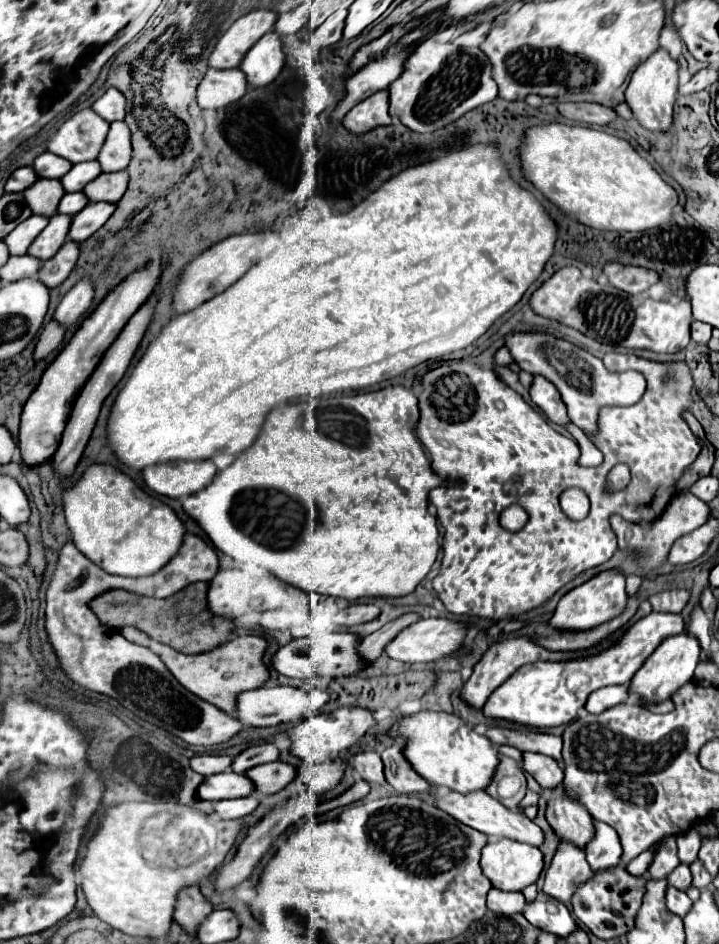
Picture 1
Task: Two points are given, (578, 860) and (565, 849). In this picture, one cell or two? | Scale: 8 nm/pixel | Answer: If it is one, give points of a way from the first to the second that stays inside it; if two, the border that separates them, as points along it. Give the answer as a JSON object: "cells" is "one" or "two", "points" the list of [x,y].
{"cells":"one","points":[[572,854]]}

